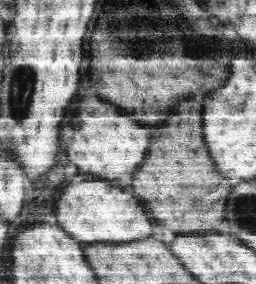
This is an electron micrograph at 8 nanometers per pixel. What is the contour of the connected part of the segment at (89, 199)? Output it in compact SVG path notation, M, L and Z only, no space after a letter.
M81 181L65 189L57 205L59 225L83 243L127 243L153 235L153 223L139 199L107 181Z

